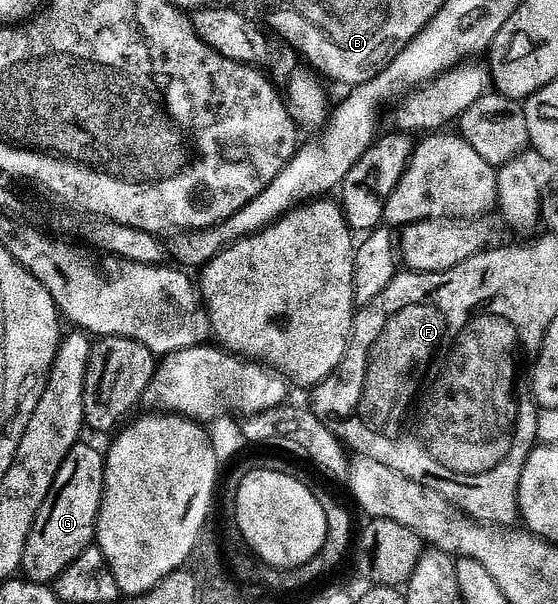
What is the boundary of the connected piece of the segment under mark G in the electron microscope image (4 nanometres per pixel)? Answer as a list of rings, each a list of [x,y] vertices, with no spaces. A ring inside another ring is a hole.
[[[81,442],[75,444],[54,478],[54,486],[38,510],[36,520],[26,542],[22,572],[33,584],[51,585],[82,554],[93,547],[96,539],[96,523],[100,507],[104,501],[104,465],[106,456],[92,444]]]

